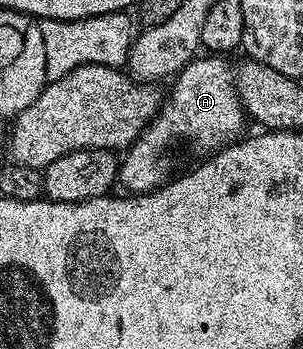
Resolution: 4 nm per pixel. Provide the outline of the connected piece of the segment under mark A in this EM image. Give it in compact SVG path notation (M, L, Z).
M202 54L173 77L171 84L174 85L170 93L165 93L162 107L121 157L117 183L123 184L127 193L155 192L167 183L172 176L170 151L177 144L221 150L243 135L242 127L248 124L248 117L234 85L234 68L226 60L229 59L218 54Z

